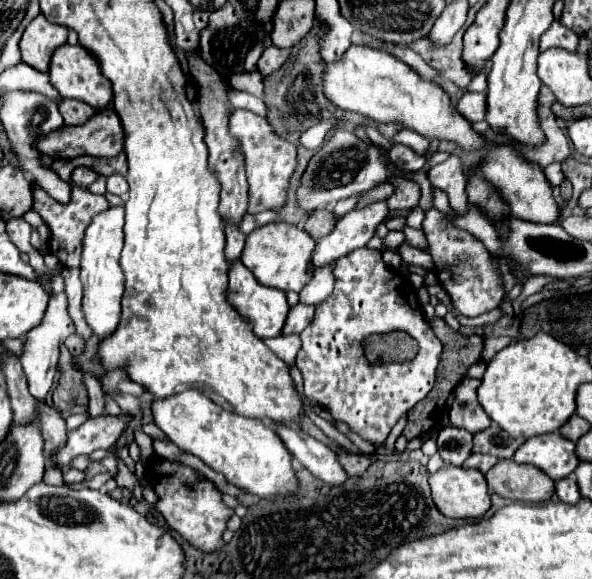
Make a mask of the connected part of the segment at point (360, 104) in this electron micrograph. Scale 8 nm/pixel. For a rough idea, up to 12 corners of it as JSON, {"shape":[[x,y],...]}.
{"shape":[[384,50],[326,64],[336,108],[400,122],[464,152],[486,140],[448,94]]}

